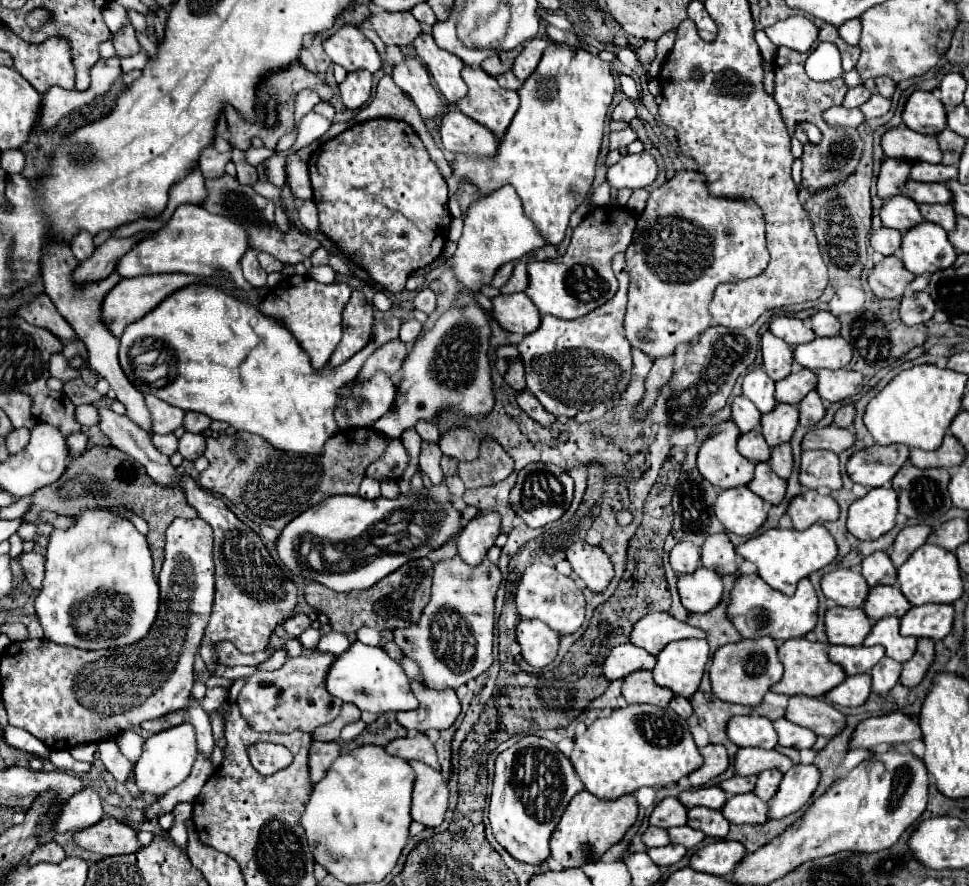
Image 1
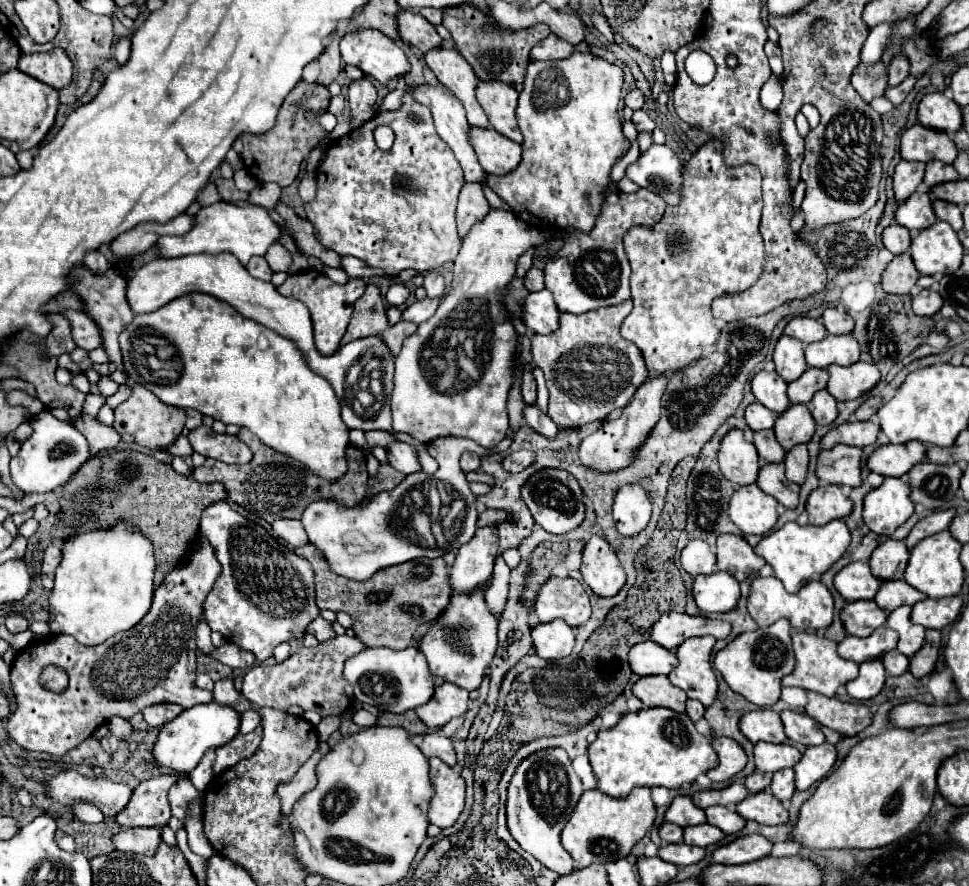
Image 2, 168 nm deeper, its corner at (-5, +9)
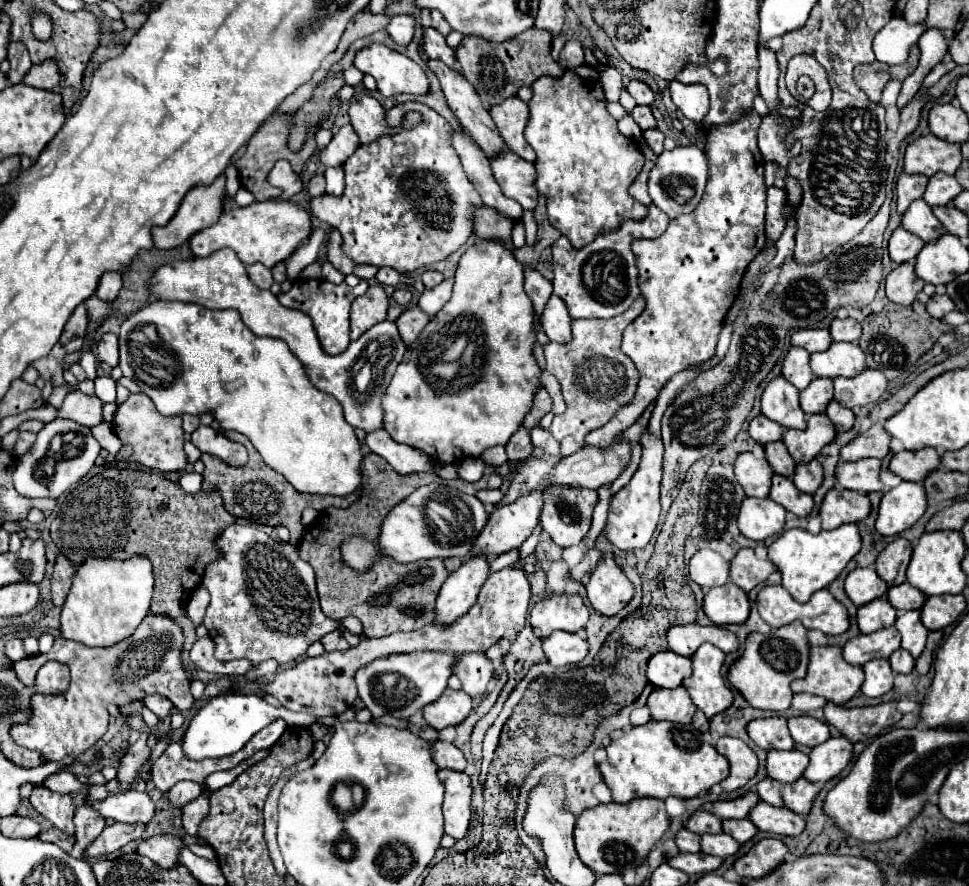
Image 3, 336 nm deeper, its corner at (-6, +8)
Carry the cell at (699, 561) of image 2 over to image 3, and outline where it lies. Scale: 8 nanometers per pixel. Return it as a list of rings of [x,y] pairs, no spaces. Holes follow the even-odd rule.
[[[701,549],[689,561],[689,577],[703,589],[725,585],[729,581],[729,563],[719,553]]]

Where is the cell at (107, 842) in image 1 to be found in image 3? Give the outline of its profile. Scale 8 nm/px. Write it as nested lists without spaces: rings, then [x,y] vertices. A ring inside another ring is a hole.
[[[155,835],[151,839],[143,839],[137,847],[137,853],[143,857],[149,857],[153,863],[157,863],[163,869],[169,869],[171,865],[177,865],[177,851],[183,845],[183,841],[175,835]]]

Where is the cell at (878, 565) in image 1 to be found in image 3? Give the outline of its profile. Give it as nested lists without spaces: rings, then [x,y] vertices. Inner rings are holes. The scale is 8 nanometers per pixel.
[[[895,539],[891,541],[877,557],[875,561],[875,571],[877,575],[887,583],[895,585],[901,583],[905,577],[905,569],[911,559],[911,543],[907,539]]]

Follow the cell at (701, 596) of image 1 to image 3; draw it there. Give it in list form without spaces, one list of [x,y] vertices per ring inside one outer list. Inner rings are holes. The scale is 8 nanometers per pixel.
[[[729,581],[705,593],[703,611],[717,625],[743,623],[749,617],[749,599],[743,589]]]

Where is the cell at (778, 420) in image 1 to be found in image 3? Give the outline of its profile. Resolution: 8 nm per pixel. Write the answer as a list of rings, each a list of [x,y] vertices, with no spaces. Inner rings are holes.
[[[815,413],[807,417],[805,429],[785,429],[783,443],[789,455],[797,463],[811,461],[829,441],[835,437],[835,427],[827,421],[825,413]]]

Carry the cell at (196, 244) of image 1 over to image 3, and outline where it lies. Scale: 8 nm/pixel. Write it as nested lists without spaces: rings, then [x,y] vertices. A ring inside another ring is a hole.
[[[255,201],[247,207],[237,207],[231,211],[223,211],[219,221],[199,233],[195,233],[189,241],[189,247],[195,257],[207,257],[213,251],[229,247],[237,253],[237,257],[245,263],[262,263],[268,268],[273,268],[279,261],[285,261],[297,245],[309,237],[311,221],[309,213],[293,205],[289,201]]]

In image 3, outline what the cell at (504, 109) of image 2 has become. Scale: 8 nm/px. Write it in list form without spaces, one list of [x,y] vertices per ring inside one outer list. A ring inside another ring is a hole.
[[[509,97],[489,109],[505,145],[515,151],[519,157],[527,161],[535,161],[535,151],[523,137],[523,129],[527,123],[527,103],[519,97]]]

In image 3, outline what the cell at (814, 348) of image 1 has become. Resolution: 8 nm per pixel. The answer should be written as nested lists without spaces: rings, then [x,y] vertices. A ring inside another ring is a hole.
[[[831,343],[829,349],[811,355],[811,369],[815,377],[855,377],[865,369],[865,357],[857,343]]]

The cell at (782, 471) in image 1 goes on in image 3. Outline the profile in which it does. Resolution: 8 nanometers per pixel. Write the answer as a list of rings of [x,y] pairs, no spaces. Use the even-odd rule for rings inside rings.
[[[811,459],[809,463],[799,463],[797,469],[795,469],[795,473],[791,475],[791,481],[803,493],[813,495],[817,491],[817,487],[821,485],[821,481],[823,481],[823,469],[821,469],[819,461]]]

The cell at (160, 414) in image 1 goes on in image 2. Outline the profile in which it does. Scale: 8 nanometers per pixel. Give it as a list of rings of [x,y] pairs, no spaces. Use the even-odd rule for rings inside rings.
[[[140,384],[132,386],[132,396],[126,402],[122,402],[114,412],[116,412],[114,420],[116,432],[134,436],[136,444],[150,450],[166,450],[170,444],[176,442],[176,438],[184,430],[184,410],[168,408],[164,402],[154,398],[154,394]]]

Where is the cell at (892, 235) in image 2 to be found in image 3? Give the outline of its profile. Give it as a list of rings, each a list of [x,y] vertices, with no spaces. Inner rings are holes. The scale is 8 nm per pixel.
[[[899,227],[893,231],[893,235],[889,239],[889,255],[897,265],[905,263],[905,261],[913,261],[917,257],[919,249],[923,249],[923,245],[925,245],[923,239],[915,237],[907,229]]]

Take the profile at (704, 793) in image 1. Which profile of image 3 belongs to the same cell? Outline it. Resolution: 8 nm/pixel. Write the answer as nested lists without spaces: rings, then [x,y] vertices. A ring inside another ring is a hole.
[[[749,791],[737,799],[729,801],[715,801],[715,803],[703,803],[703,809],[717,815],[719,819],[743,819],[751,811],[751,807],[759,801],[759,795],[755,791]]]

